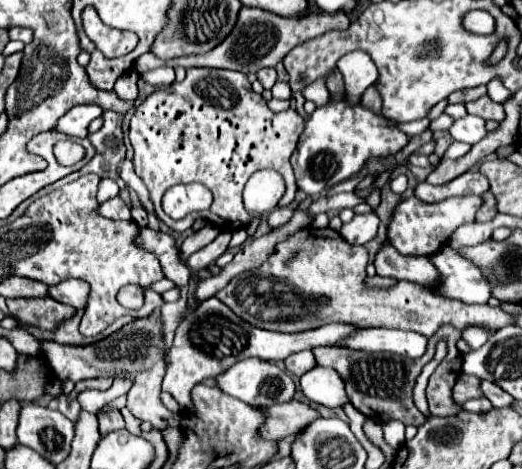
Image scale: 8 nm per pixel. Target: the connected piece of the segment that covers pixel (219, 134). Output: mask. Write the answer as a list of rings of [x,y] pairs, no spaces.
[[[188,68],[186,78],[182,82],[172,82],[166,88],[160,88],[152,92],[134,112],[130,120],[130,144],[134,148],[134,170],[142,178],[142,182],[148,188],[150,200],[154,204],[154,212],[160,222],[164,222],[170,230],[184,232],[188,230],[194,220],[172,220],[162,210],[162,196],[170,186],[176,184],[188,184],[188,182],[200,182],[206,188],[210,188],[214,202],[208,208],[214,216],[206,216],[210,224],[214,224],[220,230],[234,230],[240,226],[246,226],[252,216],[244,208],[242,202],[242,190],[246,180],[262,168],[274,168],[282,174],[286,182],[286,194],[278,202],[278,206],[290,206],[296,196],[296,180],[290,166],[290,156],[296,150],[298,138],[304,130],[304,118],[294,110],[288,108],[284,112],[270,112],[266,106],[266,100],[252,92],[250,82],[246,74],[234,72],[234,70],[218,70],[218,68]]]

